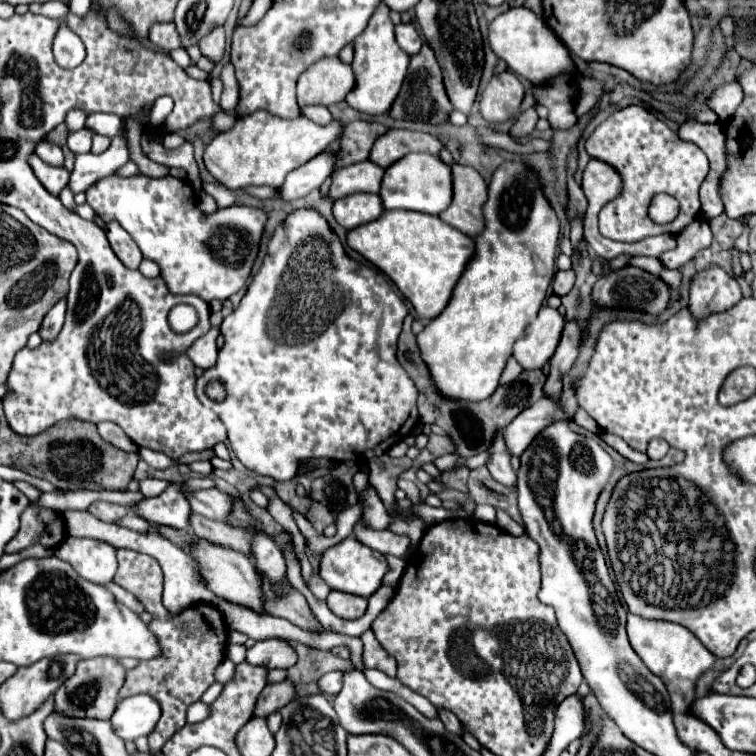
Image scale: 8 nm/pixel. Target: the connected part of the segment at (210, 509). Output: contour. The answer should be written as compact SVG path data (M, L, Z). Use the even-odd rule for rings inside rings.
M210 488L210 490L198 490L188 494L192 512L198 512L200 516L206 516L210 520L222 520L222 522L230 522L232 516L232 498L224 492L220 492L218 488Z

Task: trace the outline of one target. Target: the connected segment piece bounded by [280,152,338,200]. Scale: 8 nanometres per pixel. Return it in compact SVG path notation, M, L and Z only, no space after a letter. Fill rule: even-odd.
M320 152L306 166L300 166L294 172L290 172L286 182L280 186L280 198L296 200L320 188L322 182L332 174L336 160L338 160L338 152Z

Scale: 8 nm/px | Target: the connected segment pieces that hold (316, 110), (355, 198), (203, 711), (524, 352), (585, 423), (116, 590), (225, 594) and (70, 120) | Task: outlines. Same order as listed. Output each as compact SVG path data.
M308 106L308 108L302 110L302 114L310 120L314 120L316 124L330 124L330 120L332 120L330 110L324 108L324 106Z
M356 192L356 194L336 200L332 206L332 212L340 226L344 226L346 230L352 230L356 226L378 220L384 208L382 208L382 200L378 194Z
M197 701L189 706L187 710L187 723L196 724L206 719L210 714L210 706Z
M544 306L538 318L526 328L524 336L514 344L514 358L524 370L544 368L554 356L564 330L564 318L558 310Z
M578 408L578 412L574 414L574 418L572 418L578 426L582 426L582 428L586 428L586 430L590 430L590 432L598 432L598 424L582 410L582 408Z
M110 582L108 586L106 586L112 594L114 594L114 598L120 602L120 604L124 604L124 606L128 606L130 610L134 610L136 614L140 614L144 608L142 608L142 604L130 594L130 592L126 592L124 588L120 588L118 584L114 584L114 582Z
M200 540L194 548L186 550L188 554L192 554L198 564L200 564L200 572L208 584L208 588L218 596L218 598L224 598L228 602L234 602L234 604L242 604L242 606L248 606L256 612L264 612L262 610L262 588L260 588L260 578L258 578L258 572L252 564L252 560L240 552L234 552L230 548L222 548L222 546L214 546L206 540Z
M74 109L72 112L68 112L66 116L66 126L68 126L68 132L78 132L82 130L86 124L86 114L82 114L82 110Z

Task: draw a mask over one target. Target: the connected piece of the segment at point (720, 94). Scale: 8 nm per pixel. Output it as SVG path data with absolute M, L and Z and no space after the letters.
M732 82L732 84L726 84L726 86L718 88L718 90L712 94L708 106L710 106L710 108L718 114L718 118L724 122L724 120L732 118L732 114L734 114L736 108L742 104L742 100L744 100L742 86L736 84L736 82Z

